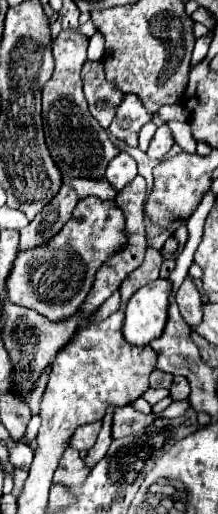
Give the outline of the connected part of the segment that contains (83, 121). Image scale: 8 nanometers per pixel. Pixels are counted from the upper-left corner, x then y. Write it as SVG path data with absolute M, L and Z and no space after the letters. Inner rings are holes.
M62 30L56 38L52 38L54 74L42 88L42 120L46 144L60 172L68 178L104 178L108 162L120 152L120 148L114 146L108 138L106 130L88 112L80 84L80 70L88 60L86 48L88 38L80 30Z

